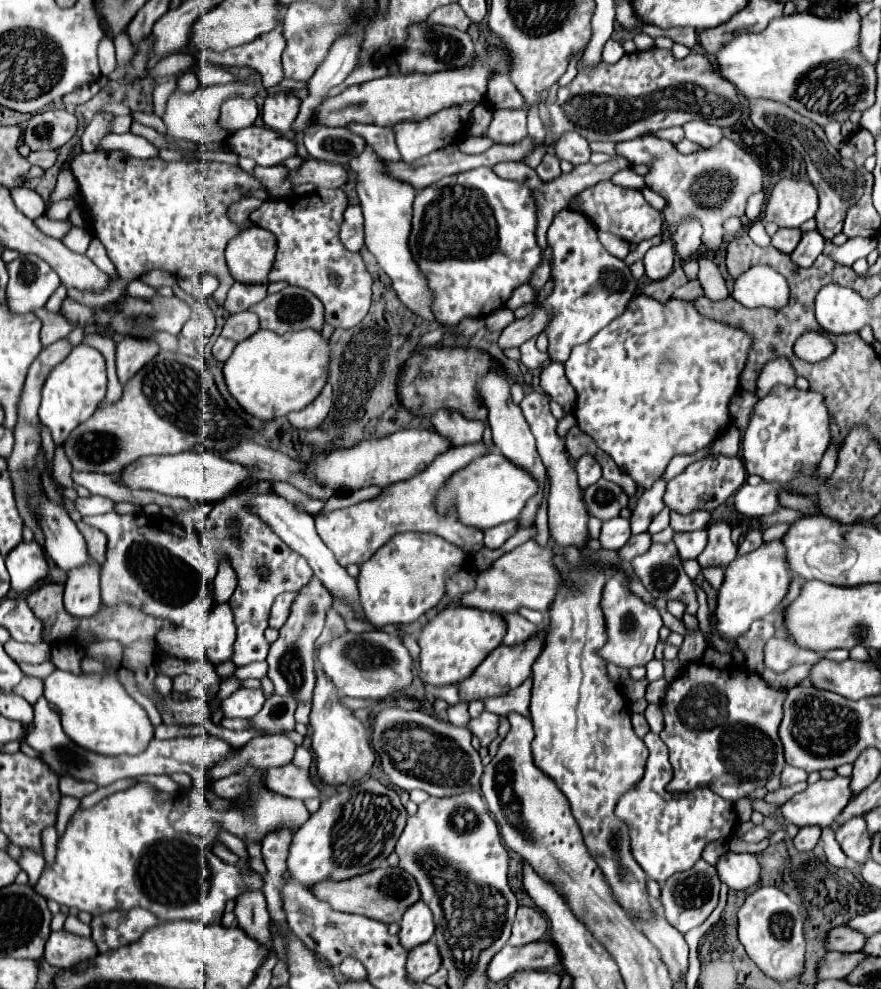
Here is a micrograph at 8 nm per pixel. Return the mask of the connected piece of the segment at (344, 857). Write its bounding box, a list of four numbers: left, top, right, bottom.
[287,778,407,888]

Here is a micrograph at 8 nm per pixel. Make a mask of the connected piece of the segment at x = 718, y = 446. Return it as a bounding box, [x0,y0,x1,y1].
[709,424,741,456]

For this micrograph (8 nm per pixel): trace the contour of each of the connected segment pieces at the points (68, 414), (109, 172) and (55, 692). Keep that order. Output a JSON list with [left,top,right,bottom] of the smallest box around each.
[[39,344,107,446],[69,150,263,308],[43,670,153,756]]

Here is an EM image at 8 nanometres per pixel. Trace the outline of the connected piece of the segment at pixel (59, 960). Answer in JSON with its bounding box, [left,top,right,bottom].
[45,930,97,968]

